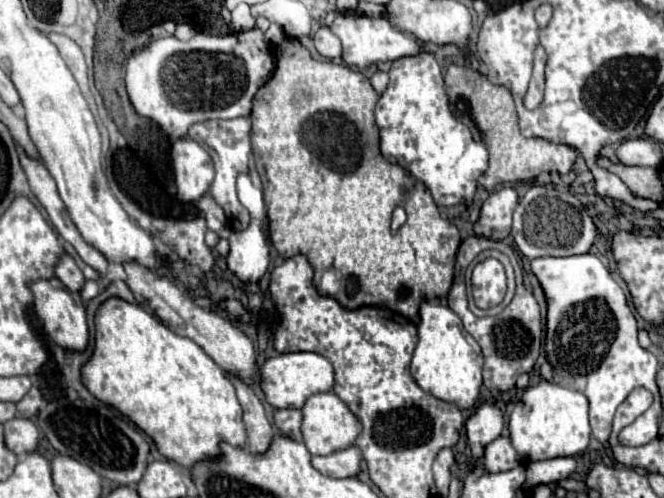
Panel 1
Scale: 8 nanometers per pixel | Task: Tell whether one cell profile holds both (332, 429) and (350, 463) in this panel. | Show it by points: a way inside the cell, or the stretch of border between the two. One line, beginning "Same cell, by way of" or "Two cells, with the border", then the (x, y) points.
Two cells, with the border (313, 455), (328, 455), (332, 452), (335, 452), (336, 450), (341, 450), (347, 448), (348, 446), (355, 445)

